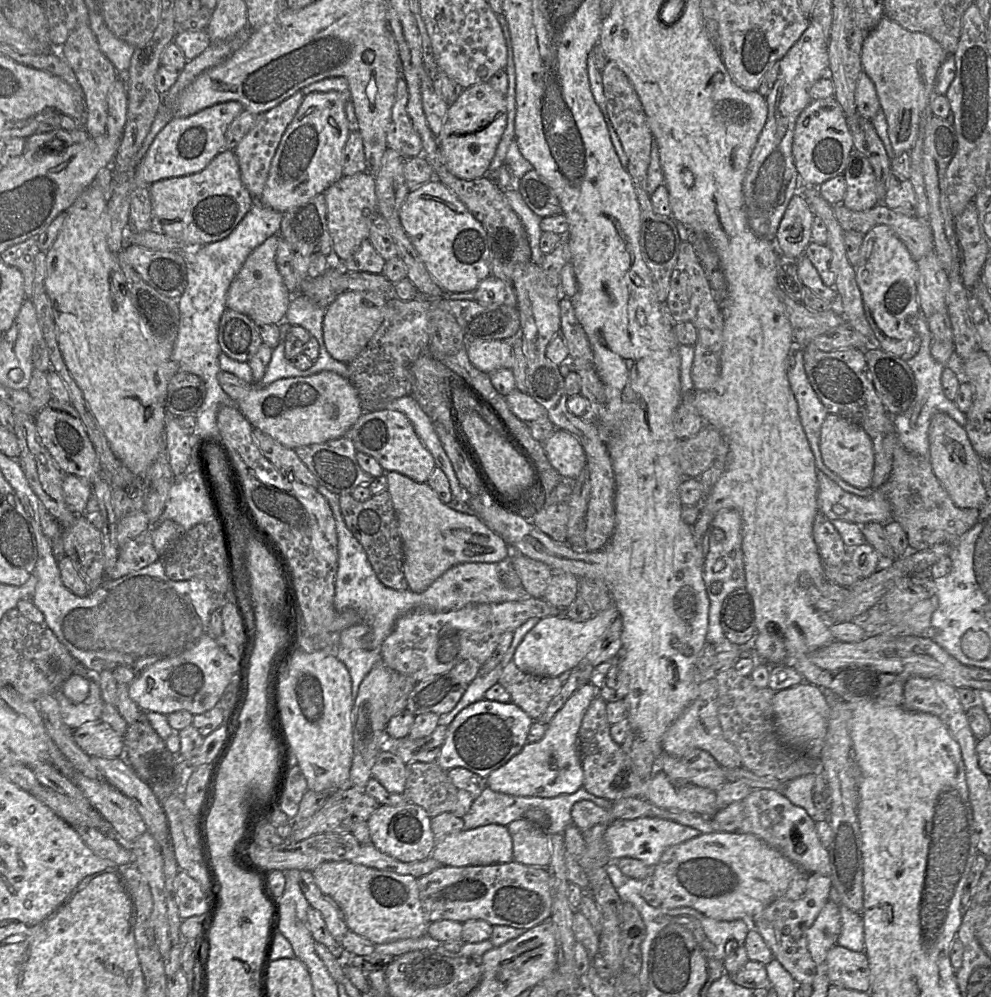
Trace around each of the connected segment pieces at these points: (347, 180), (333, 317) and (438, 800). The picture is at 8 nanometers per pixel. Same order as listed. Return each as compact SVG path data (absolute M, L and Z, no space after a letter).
M368 172L352 176L342 176L324 192L327 206L327 226L332 239L332 250L345 261L358 249L361 242L368 238L369 229L377 210L375 177Z
M346 290L326 308L322 332L325 347L332 358L349 363L365 348L383 322L387 299L380 293Z
M412 762L406 766L406 786L404 795L409 802L426 810L432 819L445 812L453 812L457 803L458 789L436 762Z

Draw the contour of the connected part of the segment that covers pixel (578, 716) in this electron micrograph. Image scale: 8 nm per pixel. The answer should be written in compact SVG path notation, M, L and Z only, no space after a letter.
M590 682L580 687L554 715L549 724L547 724L547 730L542 739L537 742L526 743L521 751L506 764L489 774L486 778L487 787L494 792L503 794L541 798L569 795L579 790L583 786L584 774L579 753L578 733L589 705L598 695L599 689Z

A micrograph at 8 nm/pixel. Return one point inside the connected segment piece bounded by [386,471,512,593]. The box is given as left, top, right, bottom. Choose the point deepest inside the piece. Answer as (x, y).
(435, 537)

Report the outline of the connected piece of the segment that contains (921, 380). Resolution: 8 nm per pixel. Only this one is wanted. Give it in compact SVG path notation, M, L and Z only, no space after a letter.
M921 313L916 320L916 334L921 338L919 351L914 357L907 360L915 378L916 397L911 407L905 413L893 416L893 424L898 439L906 450L925 459L930 459L928 430L933 415L936 413L946 413L959 425L965 427L966 414L958 409L955 401L947 399L944 395L941 376L945 366L937 362L931 355L930 350L933 338L929 329L928 320Z

